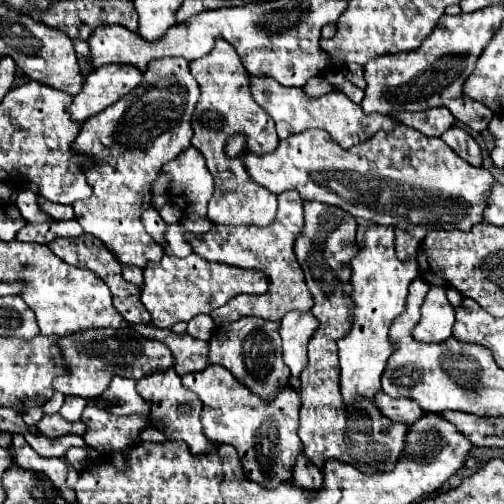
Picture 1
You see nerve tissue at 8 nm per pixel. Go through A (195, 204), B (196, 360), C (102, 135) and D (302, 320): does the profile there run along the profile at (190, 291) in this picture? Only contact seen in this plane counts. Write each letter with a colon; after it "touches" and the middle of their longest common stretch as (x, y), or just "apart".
A: apart
B: touches (160, 327)
C: touches (153, 261)
D: apart

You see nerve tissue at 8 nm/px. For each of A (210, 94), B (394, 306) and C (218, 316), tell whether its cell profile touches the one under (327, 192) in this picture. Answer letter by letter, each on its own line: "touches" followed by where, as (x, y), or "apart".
A: touches (255, 181)
B: touches (394, 242)
C: touches (293, 190)

